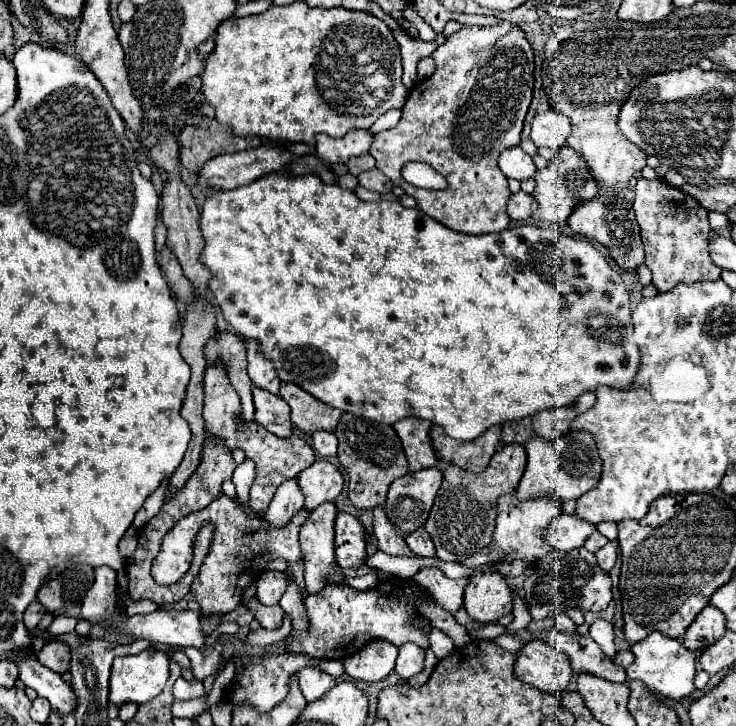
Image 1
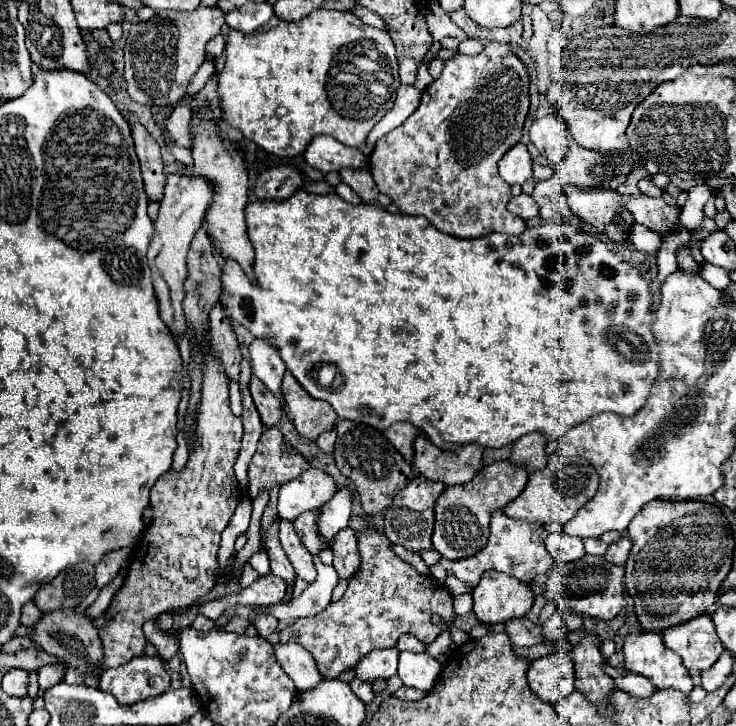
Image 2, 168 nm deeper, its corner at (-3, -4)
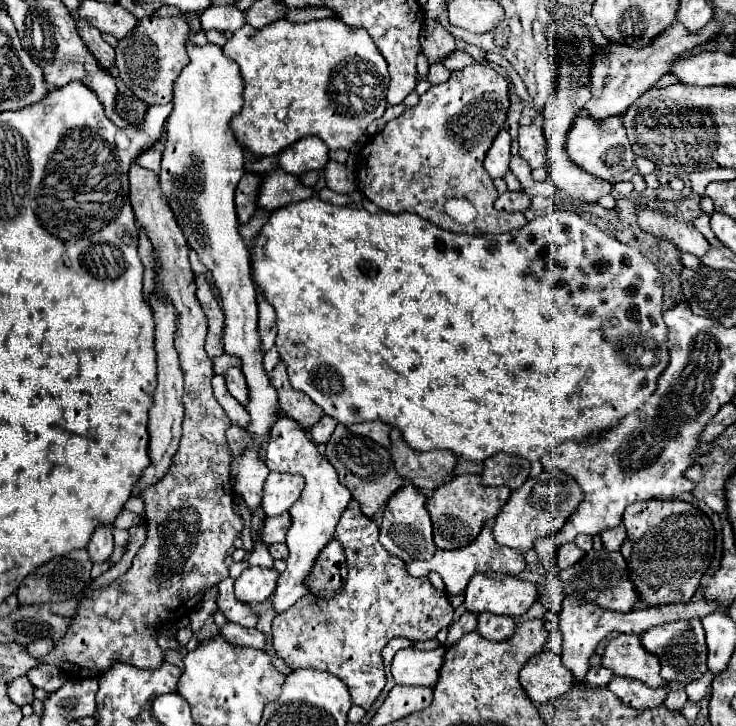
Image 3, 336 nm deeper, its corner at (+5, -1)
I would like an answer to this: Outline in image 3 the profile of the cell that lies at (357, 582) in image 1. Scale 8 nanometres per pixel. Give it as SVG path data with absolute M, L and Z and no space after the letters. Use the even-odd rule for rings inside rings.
M280 417L274 423L274 427L270 431L270 443L266 447L266 465L270 471L302 475L306 481L300 499L288 509L292 525L286 533L286 547L288 547L290 555L286 559L286 569L280 573L280 577L276 581L276 591L270 597L272 609L278 615L278 613L284 613L286 609L290 609L300 597L304 597L308 593L306 577L310 575L310 571L314 567L316 555L332 539L334 529L338 525L338 519L344 513L352 495L338 481L338 473L320 455L318 447L306 437L306 433L300 429L300 425L290 417Z

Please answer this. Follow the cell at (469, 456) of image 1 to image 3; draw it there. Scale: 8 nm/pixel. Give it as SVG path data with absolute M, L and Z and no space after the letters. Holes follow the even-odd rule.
M398 429L390 431L388 453L396 473L424 491L434 491L446 483L456 465L456 455L450 451L414 451L404 443Z

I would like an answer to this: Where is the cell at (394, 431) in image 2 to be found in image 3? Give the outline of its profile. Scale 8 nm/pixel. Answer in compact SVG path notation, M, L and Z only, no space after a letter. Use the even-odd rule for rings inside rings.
M370 421L370 423L356 423L356 425L348 425L350 431L354 433L360 433L364 437L370 437L372 441L380 443L382 447L388 447L390 445L390 439L388 439L388 433L390 433L390 427L386 423L380 423L380 421Z

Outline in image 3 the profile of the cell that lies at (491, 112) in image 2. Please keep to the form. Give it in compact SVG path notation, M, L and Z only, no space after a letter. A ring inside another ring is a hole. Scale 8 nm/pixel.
M474 63L462 71L452 71L450 79L446 83L434 85L430 91L426 91L420 97L420 103L414 107L406 107L400 117L386 123L384 131L370 137L366 145L356 155L356 183L358 189L380 209L388 213L416 213L424 217L426 221L438 225L440 229L448 229L454 233L470 233L470 235L482 235L482 233L506 233L512 229L524 227L528 221L522 213L502 213L494 209L494 201L498 197L498 191L482 167L484 155L488 147L492 145L494 137L504 125L504 119L508 115L508 79L494 71L488 63ZM450 197L468 199L476 207L476 219L470 225L460 225L452 221L446 211L444 203Z

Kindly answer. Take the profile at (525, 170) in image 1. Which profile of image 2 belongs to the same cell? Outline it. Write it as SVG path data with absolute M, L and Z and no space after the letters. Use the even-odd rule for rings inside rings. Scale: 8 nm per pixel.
M518 142L512 150L508 150L500 162L498 172L504 182L512 184L524 184L528 178L532 178L532 158L522 142Z

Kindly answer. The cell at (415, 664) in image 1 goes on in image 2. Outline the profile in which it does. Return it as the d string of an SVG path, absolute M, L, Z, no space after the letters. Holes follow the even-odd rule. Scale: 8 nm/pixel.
M400 652L398 656L398 676L406 686L428 692L434 686L440 670L442 664L436 658L432 658L428 652L422 654Z

